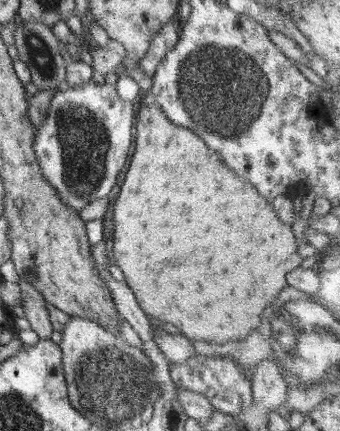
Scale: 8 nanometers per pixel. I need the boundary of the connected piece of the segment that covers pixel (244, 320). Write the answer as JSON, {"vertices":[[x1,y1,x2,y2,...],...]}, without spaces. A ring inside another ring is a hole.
{"vertices":[[157,104,139,108,136,127,138,151,114,203,116,245,112,255,117,266,124,271,139,307,149,317,174,323,188,340,213,343,245,338,260,325,260,315,266,305,272,303,270,299,276,299,286,287,286,273,299,267,304,259,294,229,278,219,271,202,260,197,248,181,238,175,222,175,220,157,214,157,216,153,208,149,196,133,174,125],[148,145,166,151,166,155,172,157,170,165,146,165]]}

